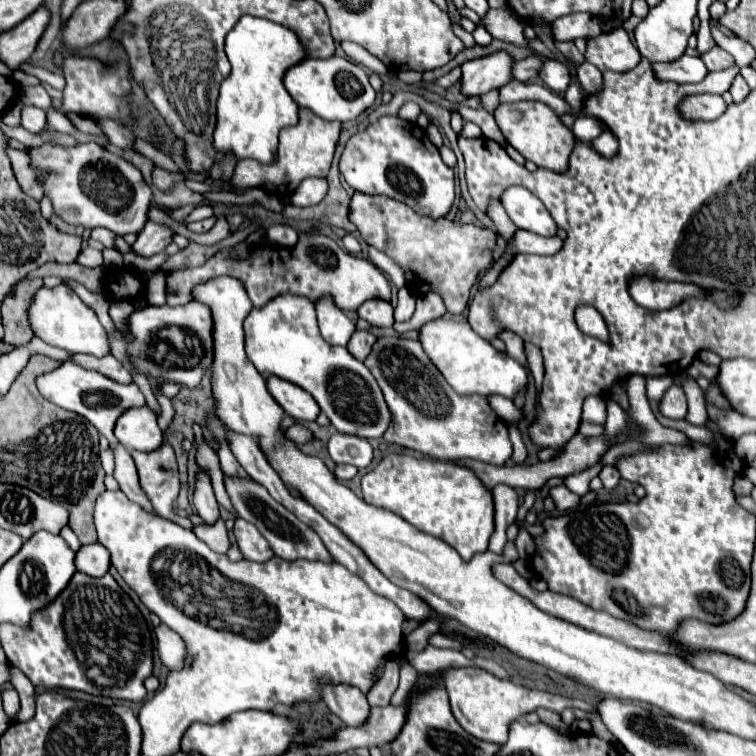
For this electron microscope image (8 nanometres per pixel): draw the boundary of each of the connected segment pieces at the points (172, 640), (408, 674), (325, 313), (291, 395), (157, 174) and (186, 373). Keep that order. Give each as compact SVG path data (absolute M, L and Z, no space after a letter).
M159 625L155 627L155 647L159 657L167 669L181 669L185 659L185 643L183 639L169 627Z
M409 663L400 668L399 686L391 698L391 705L398 706L403 702L409 690L416 684L418 676L417 671Z
M329 297L319 299L315 311L317 311L321 337L329 345L347 345L347 341L355 331L355 323Z
M269 377L267 389L273 395L273 399L277 403L281 403L285 413L289 413L293 419L299 419L299 421L317 419L321 409L317 407L315 399L305 389L293 385L289 381L283 381L279 377Z
M157 167L157 169L153 171L153 181L155 181L155 185L157 185L159 189L163 189L163 191L171 189L171 187L173 187L173 183L175 183L175 181L179 181L179 179L181 179L181 175L169 173L169 171L161 169L161 167Z
M191 301L181 307L149 305L129 317L129 329L135 337L133 343L127 343L133 363L153 379L163 377L183 387L197 387L205 369L213 363L213 317L203 303Z

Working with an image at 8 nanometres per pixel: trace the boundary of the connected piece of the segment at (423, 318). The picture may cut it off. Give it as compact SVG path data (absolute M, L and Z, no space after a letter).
M429 293L429 295L417 299L417 311L415 311L413 319L407 321L407 323L395 323L393 329L397 333L415 331L415 329L421 329L425 323L443 317L445 313L447 311L445 311L445 303L441 303L441 297L437 293Z

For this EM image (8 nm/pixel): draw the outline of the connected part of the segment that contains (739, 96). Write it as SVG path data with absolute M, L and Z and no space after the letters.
M737 75L737 77L735 77L735 81L733 81L733 85L731 85L731 95L733 95L733 101L741 103L741 101L747 97L747 93L749 93L749 87L747 87L745 79L743 79L741 75Z

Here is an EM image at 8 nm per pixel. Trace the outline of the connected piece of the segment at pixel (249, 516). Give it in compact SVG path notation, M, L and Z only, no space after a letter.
M225 479L225 489L231 497L233 507L237 509L237 515L249 523L253 523L263 537L269 541L273 553L285 561L297 561L297 559L309 559L309 561L327 561L331 563L333 557L325 549L321 537L303 521L299 521L291 511L287 511L281 503L277 503L269 491L255 483L255 481L243 481L243 479Z

